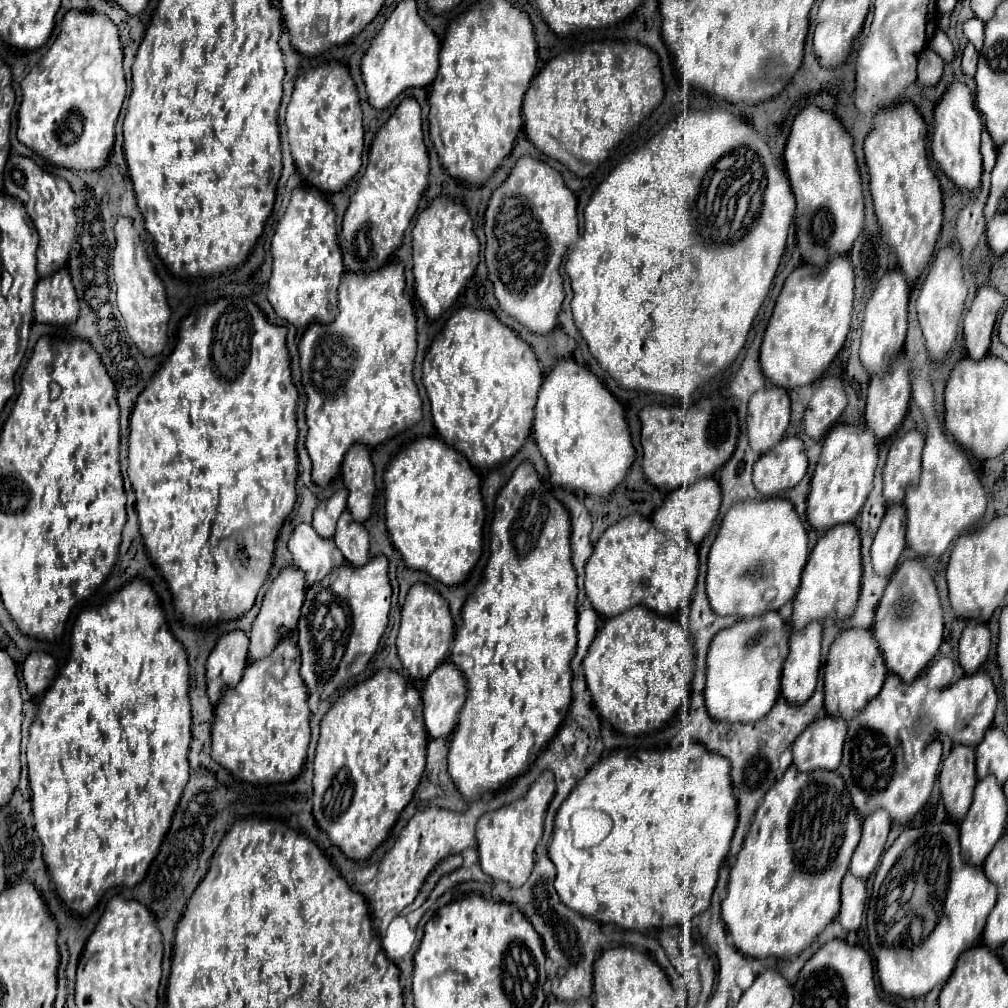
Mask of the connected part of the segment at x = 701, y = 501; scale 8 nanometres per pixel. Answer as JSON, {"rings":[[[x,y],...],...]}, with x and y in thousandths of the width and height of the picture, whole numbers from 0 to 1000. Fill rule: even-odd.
{"rings":[[[709,474],[693,476],[684,484],[666,488],[670,502],[676,504],[682,532],[688,540],[695,540],[705,528],[715,502],[715,484]]]}

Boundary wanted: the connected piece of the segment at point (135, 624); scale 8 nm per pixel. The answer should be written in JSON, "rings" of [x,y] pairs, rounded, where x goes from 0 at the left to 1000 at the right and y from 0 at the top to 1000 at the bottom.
{"rings":[[[132,575],[122,585],[114,587],[102,601],[86,604],[78,610],[71,626],[68,657],[63,661],[53,681],[45,687],[39,698],[39,706],[29,724],[27,758],[29,758],[29,780],[31,780],[35,825],[43,837],[43,853],[51,869],[51,875],[59,891],[70,905],[86,909],[100,893],[104,883],[112,879],[132,881],[144,871],[144,865],[158,845],[160,833],[168,823],[172,806],[188,774],[188,756],[186,756],[188,738],[189,738],[189,698],[188,698],[188,659],[186,659],[184,643],[170,629],[152,583],[140,575]]]}

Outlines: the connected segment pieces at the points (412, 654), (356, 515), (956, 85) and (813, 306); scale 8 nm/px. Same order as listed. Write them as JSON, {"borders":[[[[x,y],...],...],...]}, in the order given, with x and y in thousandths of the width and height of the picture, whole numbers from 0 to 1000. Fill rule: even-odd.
{"borders":[[[[422,579],[408,581],[402,601],[398,605],[398,621],[394,629],[394,649],[406,673],[422,675],[441,655],[449,635],[449,613],[443,595]]],[[[352,440],[350,444],[346,444],[338,462],[338,472],[346,488],[344,504],[350,516],[360,520],[368,512],[368,502],[372,492],[370,458],[366,452],[366,444],[362,444],[360,440]]],[[[945,81],[934,101],[928,105],[928,133],[924,141],[924,151],[934,169],[955,188],[969,188],[973,185],[973,151],[971,137],[975,131],[975,119],[971,109],[967,107],[965,95],[961,87],[953,81]]],[[[826,254],[824,260],[816,266],[799,262],[785,270],[779,278],[779,284],[773,292],[769,302],[767,313],[759,327],[759,335],[755,341],[755,365],[759,375],[763,375],[769,383],[775,385],[793,385],[799,381],[807,381],[826,359],[830,349],[836,345],[836,339],[842,331],[844,319],[844,306],[846,306],[846,264],[842,262],[840,254]]]]}

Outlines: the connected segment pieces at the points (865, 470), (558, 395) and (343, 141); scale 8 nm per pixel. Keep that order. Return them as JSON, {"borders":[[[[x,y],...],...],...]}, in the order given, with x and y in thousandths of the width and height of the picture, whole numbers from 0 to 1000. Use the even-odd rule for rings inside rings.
{"borders":[[[[828,421],[816,437],[816,448],[809,462],[805,488],[801,494],[801,514],[811,526],[822,526],[830,520],[846,518],[854,508],[862,488],[866,486],[866,472],[870,464],[870,437],[862,425],[846,421]]],[[[555,357],[541,375],[531,403],[529,433],[551,482],[594,496],[604,496],[610,490],[630,456],[618,403],[588,369],[570,357]]],[[[324,62],[301,73],[283,113],[287,147],[299,177],[318,190],[338,190],[358,167],[360,121],[352,83],[344,67],[336,62]]]]}

